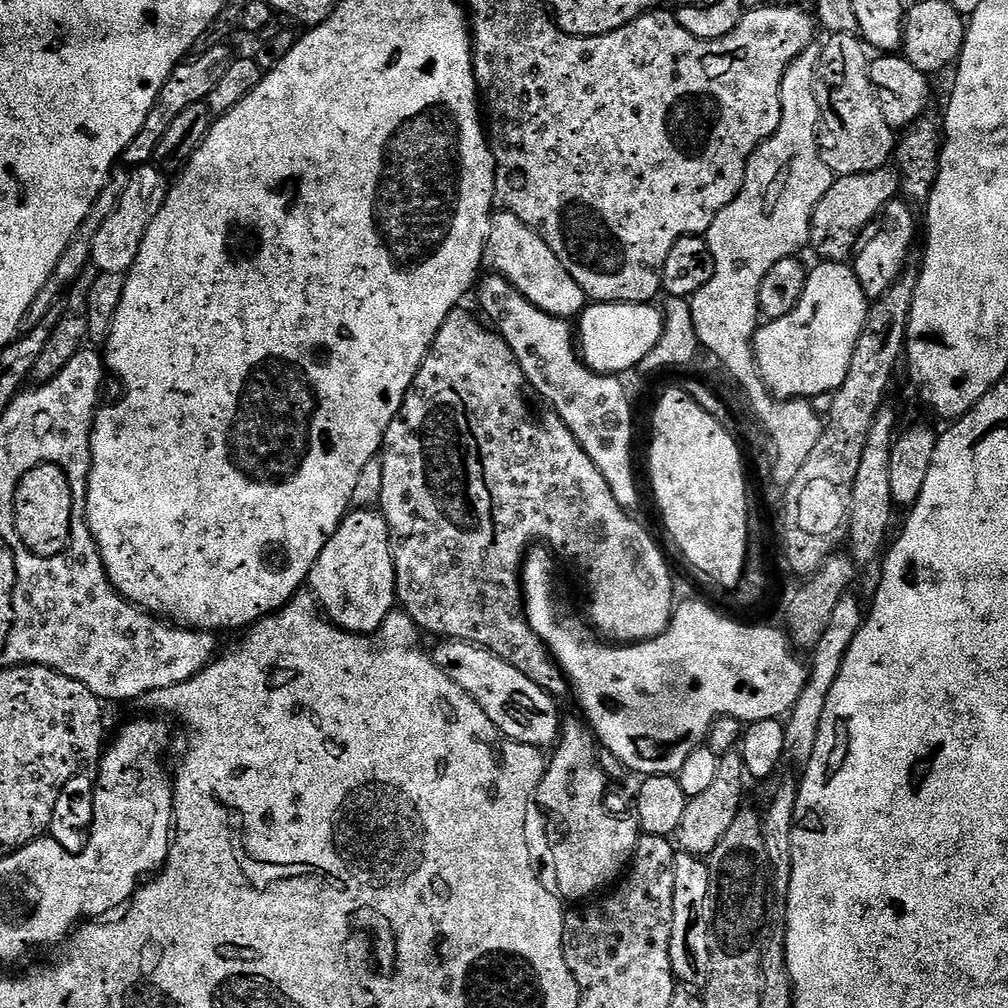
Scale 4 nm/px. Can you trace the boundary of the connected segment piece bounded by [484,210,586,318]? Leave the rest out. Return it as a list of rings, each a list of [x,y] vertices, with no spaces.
[[[500,210],[493,215],[490,234],[484,247],[484,264],[493,273],[510,281],[530,303],[548,315],[576,318],[586,307],[582,286],[574,282],[566,266],[562,266],[558,254],[554,254],[544,239],[513,212]]]

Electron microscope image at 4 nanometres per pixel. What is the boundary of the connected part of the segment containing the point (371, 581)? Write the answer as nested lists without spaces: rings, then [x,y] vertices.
[[[352,510],[326,542],[307,578],[323,615],[345,632],[376,634],[397,607],[396,567],[388,524],[376,510]]]

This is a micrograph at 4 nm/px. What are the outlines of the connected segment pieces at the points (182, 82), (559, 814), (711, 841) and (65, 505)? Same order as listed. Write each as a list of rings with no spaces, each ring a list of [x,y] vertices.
[[[223,43],[213,48],[204,48],[197,60],[189,59],[187,62],[181,62],[172,71],[170,78],[166,78],[158,94],[154,110],[150,110],[142,130],[138,130],[138,138],[134,138],[134,142],[130,142],[130,146],[124,151],[122,160],[125,165],[135,168],[141,165],[151,165],[155,161],[158,142],[162,142],[166,130],[170,130],[170,125],[176,121],[178,114],[182,114],[186,106],[205,103],[210,90],[214,90],[214,86],[218,86],[219,80],[222,79],[222,74],[226,74],[226,70],[234,59],[234,53],[228,47],[227,43]]]
[[[568,715],[561,719],[560,738],[553,749],[554,754],[550,756],[545,767],[542,782],[536,791],[536,800],[542,800],[542,804],[548,808],[552,820],[552,838],[554,838],[554,852],[558,860],[562,890],[566,892],[565,901],[582,902],[589,899],[596,890],[615,883],[621,874],[627,869],[636,852],[637,842],[642,833],[639,821],[630,817],[626,820],[614,816],[607,808],[604,800],[608,778],[599,765],[598,742],[595,733],[588,727],[581,717]]]
[[[733,750],[720,757],[718,762],[718,774],[714,782],[703,794],[691,797],[686,806],[686,814],[682,814],[682,826],[678,829],[675,839],[680,840],[679,847],[685,852],[701,858],[711,857],[712,851],[722,842],[726,830],[734,826],[734,818],[742,810],[740,804],[744,800],[744,759],[739,751]]]
[[[39,464],[20,477],[14,494],[14,526],[18,538],[36,556],[54,558],[72,539],[74,498],[66,474],[56,464]]]

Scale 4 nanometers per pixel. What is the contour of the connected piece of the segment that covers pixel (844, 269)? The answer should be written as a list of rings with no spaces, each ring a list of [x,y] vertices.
[[[820,262],[817,265],[816,269],[808,272],[808,281],[798,306],[790,310],[786,318],[761,323],[756,329],[754,347],[756,364],[760,367],[760,379],[763,387],[777,398],[827,397],[835,393],[842,382],[846,382],[846,374],[850,370],[850,354],[854,354],[858,334],[862,334],[868,317],[870,301],[858,282],[855,267],[847,263],[831,262]]]

